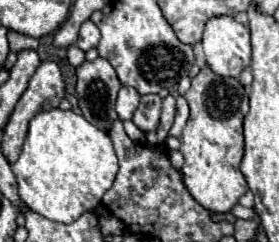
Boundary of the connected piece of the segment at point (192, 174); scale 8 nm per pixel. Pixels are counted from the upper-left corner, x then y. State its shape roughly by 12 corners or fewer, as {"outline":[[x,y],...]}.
{"outline":[[206,66],[186,92],[184,184],[226,214],[240,172],[246,90]]}

